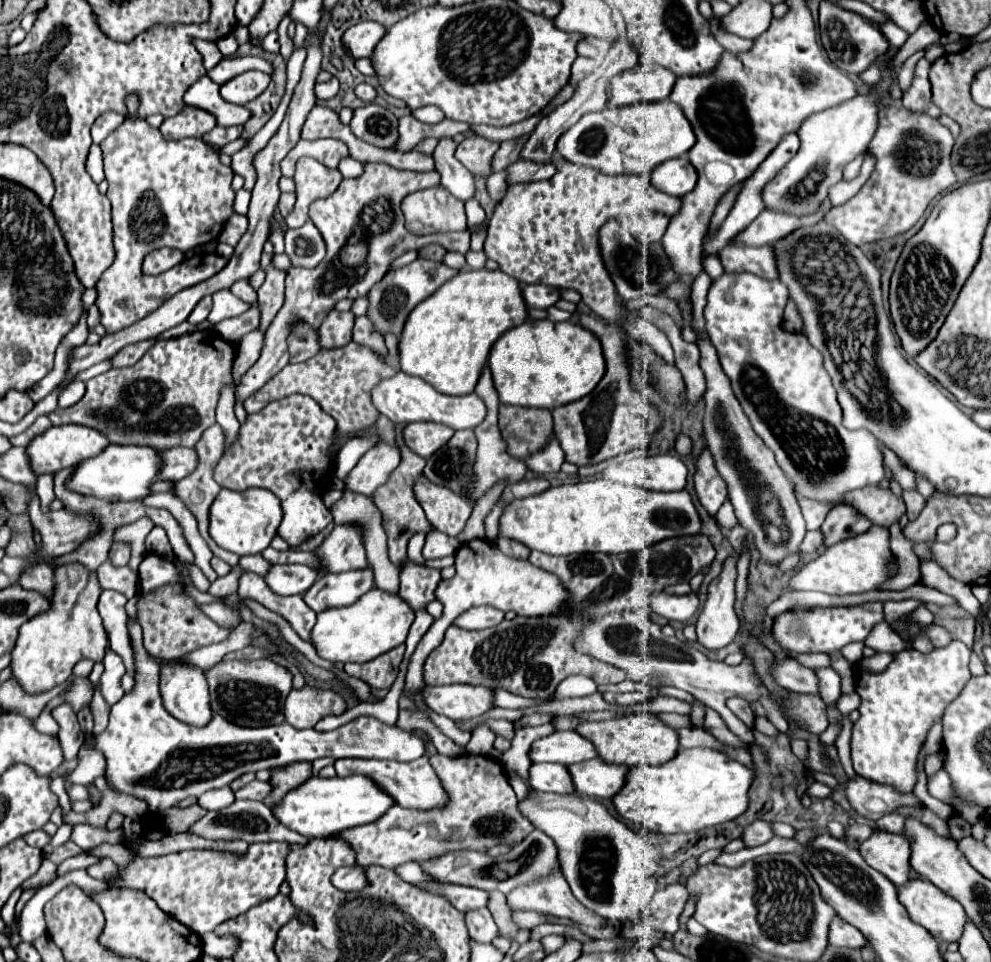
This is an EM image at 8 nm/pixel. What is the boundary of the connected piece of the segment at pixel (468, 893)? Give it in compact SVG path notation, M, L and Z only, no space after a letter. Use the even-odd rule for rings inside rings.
M417 883L419 887L431 889L431 891L439 891L441 895L445 895L461 913L467 913L471 909L477 907L485 907L487 905L487 891L481 889L473 889L473 887L465 887L465 885L451 885L451 883L443 883L443 885L427 885L427 883Z

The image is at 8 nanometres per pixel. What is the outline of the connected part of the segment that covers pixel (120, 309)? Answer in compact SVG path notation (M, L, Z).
M137 94L129 95L125 104L129 113L125 123L101 143L105 179L109 183L107 197L113 205L113 241L117 251L115 263L97 283L97 307L101 311L105 335L131 327L153 313L165 299L213 277L225 267L225 257L217 253L201 253L157 277L139 271L143 257L153 249L173 247L185 251L217 241L225 221L233 213L235 197L231 189L233 171L219 161L213 149L201 139L163 139L159 129L151 127L145 119L137 119Z

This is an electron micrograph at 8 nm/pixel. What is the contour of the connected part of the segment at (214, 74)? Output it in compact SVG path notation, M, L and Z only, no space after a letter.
M225 57L211 71L207 71L207 75L215 83L223 85L229 79L233 79L239 73L245 73L249 69L259 69L263 73L271 73L271 65L265 59L261 59L261 57Z

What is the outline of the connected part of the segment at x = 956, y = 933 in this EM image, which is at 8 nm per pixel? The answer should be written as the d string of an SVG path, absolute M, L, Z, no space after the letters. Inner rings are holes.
M911 879L907 885L899 887L899 901L907 907L909 917L915 923L927 927L927 931L931 931L937 941L945 941L945 943L959 941L961 935L963 935L965 923L969 921L967 913L961 907L961 903L951 899L947 893L943 893L939 887L935 887L927 879Z

